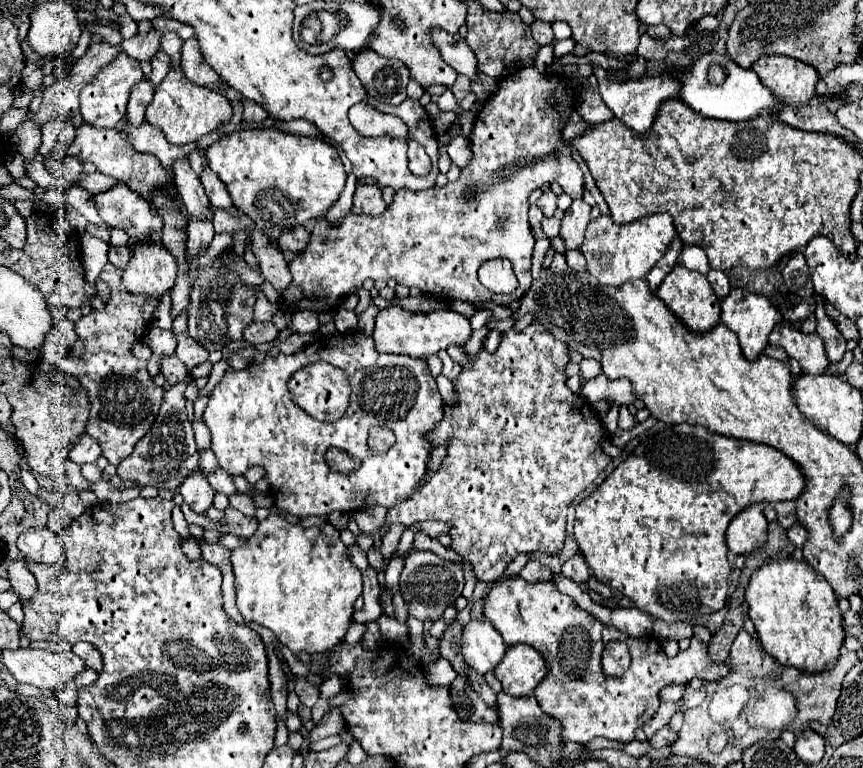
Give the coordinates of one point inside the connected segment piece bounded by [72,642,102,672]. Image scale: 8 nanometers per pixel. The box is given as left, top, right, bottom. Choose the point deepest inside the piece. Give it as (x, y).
(91, 656)

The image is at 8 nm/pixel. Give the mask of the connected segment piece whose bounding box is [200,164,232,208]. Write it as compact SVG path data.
M204 164L204 170L202 170L200 180L202 180L204 190L206 190L206 196L210 198L210 204L214 208L228 208L228 206L232 206L230 194L226 192L226 186L218 178L218 174L212 172L212 168L208 164Z

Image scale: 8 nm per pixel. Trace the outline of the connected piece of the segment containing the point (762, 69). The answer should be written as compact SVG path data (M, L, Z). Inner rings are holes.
M780 54L760 56L752 70L760 76L762 84L766 84L780 100L786 100L786 104L800 106L814 96L818 72L796 58Z

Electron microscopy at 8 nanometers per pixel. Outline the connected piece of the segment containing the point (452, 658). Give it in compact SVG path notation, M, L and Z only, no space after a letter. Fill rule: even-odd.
M452 620L448 630L444 632L444 638L440 640L440 656L446 658L460 676L468 676L468 664L460 652L462 650L462 644L460 644L462 630L464 626L458 620Z

